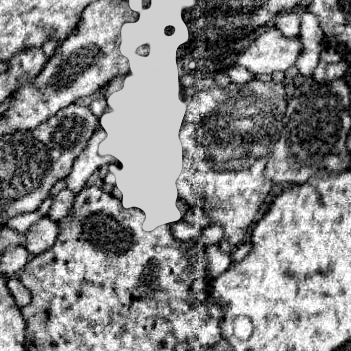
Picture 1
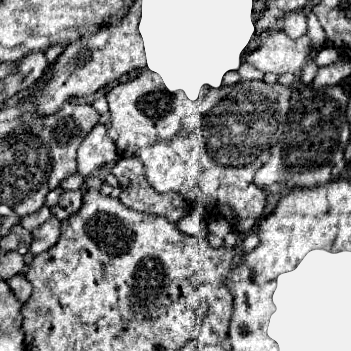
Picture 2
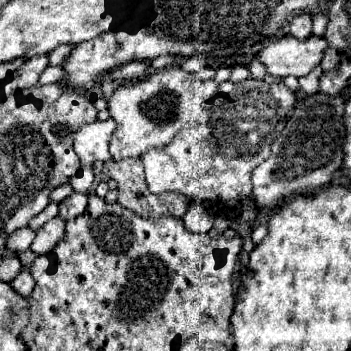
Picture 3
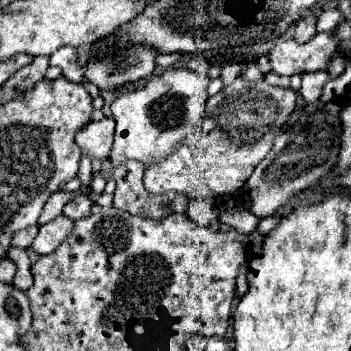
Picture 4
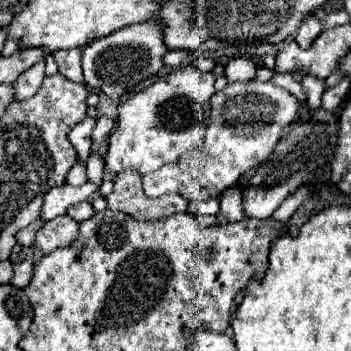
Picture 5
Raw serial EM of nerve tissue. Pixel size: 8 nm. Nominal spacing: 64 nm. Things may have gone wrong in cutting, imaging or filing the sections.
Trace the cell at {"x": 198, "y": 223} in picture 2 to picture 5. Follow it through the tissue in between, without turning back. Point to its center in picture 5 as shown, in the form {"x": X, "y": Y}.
{"x": 210, "y": 208}

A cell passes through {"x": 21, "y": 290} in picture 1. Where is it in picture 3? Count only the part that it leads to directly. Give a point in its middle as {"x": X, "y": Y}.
{"x": 23, "y": 284}

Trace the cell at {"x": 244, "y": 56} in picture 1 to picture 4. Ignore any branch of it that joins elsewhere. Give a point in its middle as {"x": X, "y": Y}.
{"x": 288, "y": 59}

